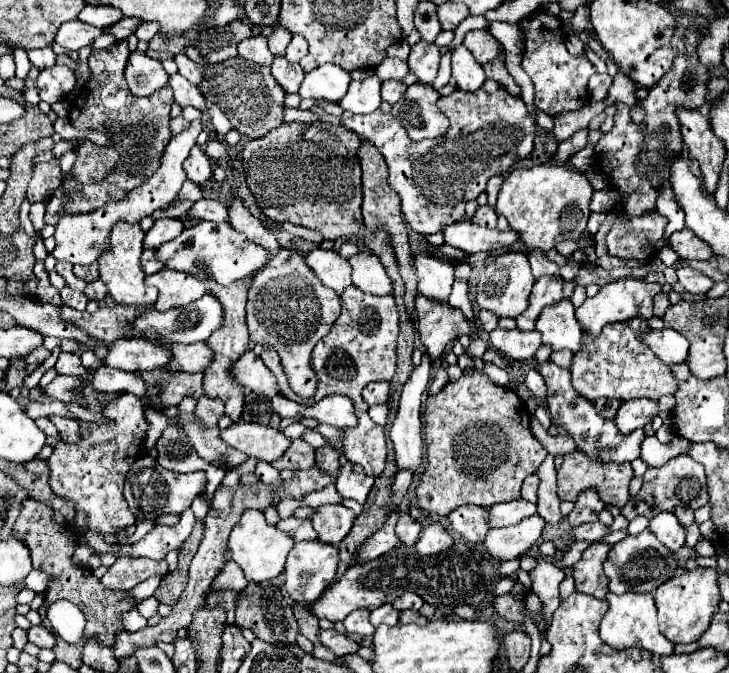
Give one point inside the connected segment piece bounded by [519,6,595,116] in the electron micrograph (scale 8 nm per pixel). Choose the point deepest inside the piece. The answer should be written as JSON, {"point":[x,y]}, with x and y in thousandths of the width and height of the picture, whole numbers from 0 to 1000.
{"point":[768,117]}

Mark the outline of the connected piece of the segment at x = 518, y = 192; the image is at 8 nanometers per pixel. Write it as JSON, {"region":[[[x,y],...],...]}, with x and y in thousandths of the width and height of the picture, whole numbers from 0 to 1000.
{"region":[[[742,244],[723,253],[701,253],[693,264],[679,315],[693,321],[698,339],[712,348],[712,357],[726,371],[742,371],[750,377],[772,357],[791,357],[808,327],[808,297],[813,279],[794,256],[781,256],[772,247]]]}

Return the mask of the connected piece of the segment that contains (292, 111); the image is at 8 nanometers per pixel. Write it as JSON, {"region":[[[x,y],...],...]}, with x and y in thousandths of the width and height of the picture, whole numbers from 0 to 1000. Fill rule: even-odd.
{"region":[[[391,160],[388,166],[388,181],[399,184],[399,181],[432,181],[435,172],[424,163],[410,163],[410,160]]]}

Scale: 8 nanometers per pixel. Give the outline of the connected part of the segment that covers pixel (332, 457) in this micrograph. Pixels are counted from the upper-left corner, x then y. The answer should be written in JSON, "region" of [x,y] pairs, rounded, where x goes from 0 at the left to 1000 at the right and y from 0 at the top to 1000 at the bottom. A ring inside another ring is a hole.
{"region":[[[454,663],[438,666],[432,675],[432,686],[435,686],[435,695],[440,695],[440,701],[462,701],[465,698],[465,672]]]}

